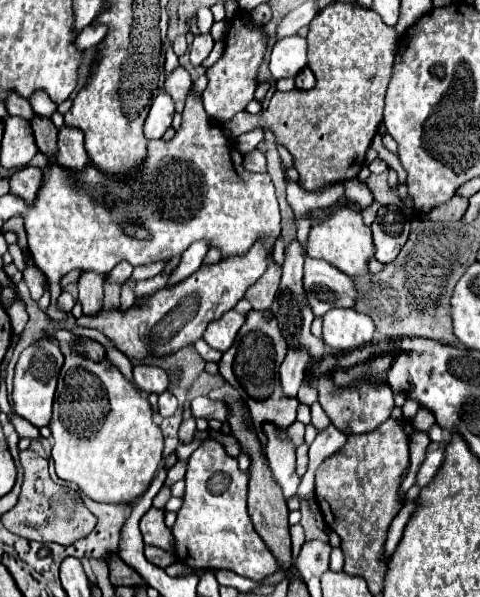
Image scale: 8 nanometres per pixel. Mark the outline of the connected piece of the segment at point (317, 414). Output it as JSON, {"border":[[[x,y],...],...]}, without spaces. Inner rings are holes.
{"border":[[[320,403],[312,405],[312,425],[316,427],[316,431],[324,431],[330,425],[330,419],[326,417],[326,413],[322,411]]]}

